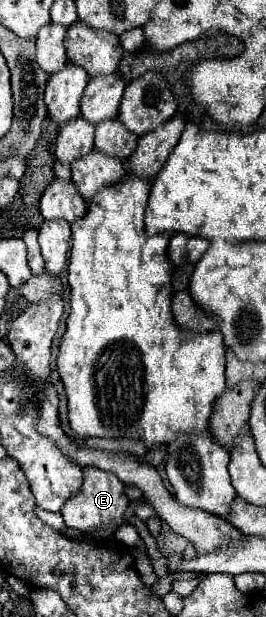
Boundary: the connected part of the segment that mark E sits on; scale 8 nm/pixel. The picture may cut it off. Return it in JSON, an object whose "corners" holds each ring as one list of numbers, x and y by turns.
{"corners":[[96,467,84,469,84,485,82,491,76,497,70,497,62,507,62,517,66,527,78,529,78,531,96,531,100,527,118,527,124,523,124,515,130,501,124,493,124,483,110,471,102,471]]}

